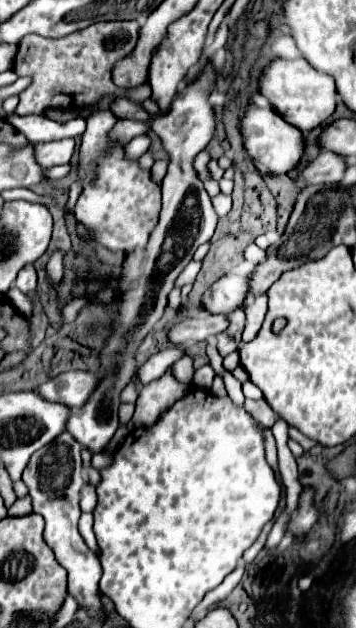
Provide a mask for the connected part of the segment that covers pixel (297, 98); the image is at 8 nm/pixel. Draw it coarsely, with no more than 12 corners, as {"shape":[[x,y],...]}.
{"shape":[[275,59],[261,93],[309,135],[337,107],[337,87],[305,59]]}

